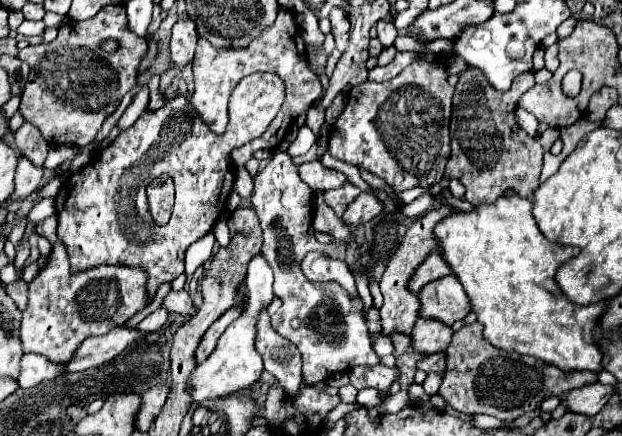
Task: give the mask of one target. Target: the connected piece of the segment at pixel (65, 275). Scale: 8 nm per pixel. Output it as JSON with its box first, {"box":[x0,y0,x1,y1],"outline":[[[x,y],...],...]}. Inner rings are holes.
{"box":[21,214,149,362],"outline":[[[51,214],[43,222],[37,224],[37,234],[43,234],[51,242],[51,256],[47,264],[39,270],[39,274],[29,282],[29,302],[23,312],[23,322],[21,322],[21,342],[23,342],[23,352],[35,352],[45,356],[51,362],[69,362],[81,342],[91,336],[99,336],[109,332],[109,328],[125,324],[131,316],[141,312],[143,308],[149,306],[149,294],[147,294],[147,272],[139,266],[121,266],[121,264],[103,264],[95,268],[87,268],[83,272],[71,272],[69,268],[69,256],[63,246],[63,242],[57,236],[57,216]]]}

